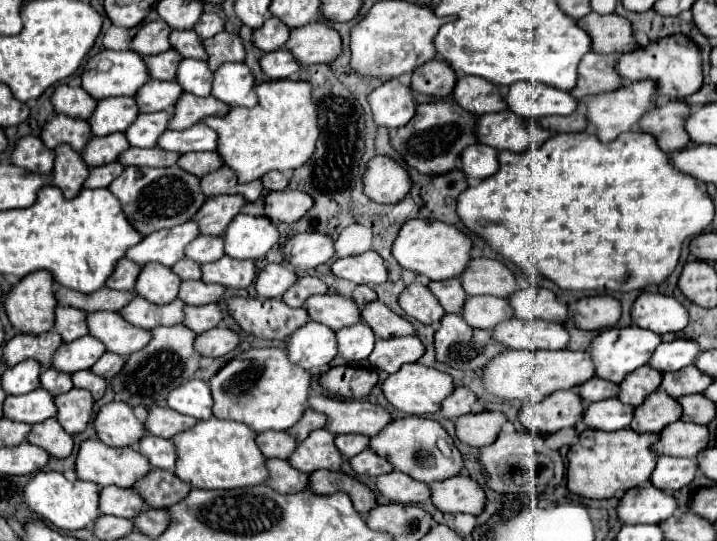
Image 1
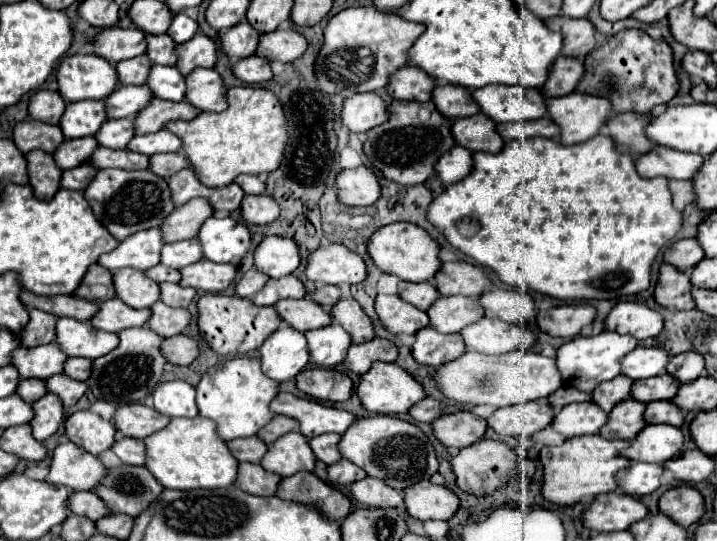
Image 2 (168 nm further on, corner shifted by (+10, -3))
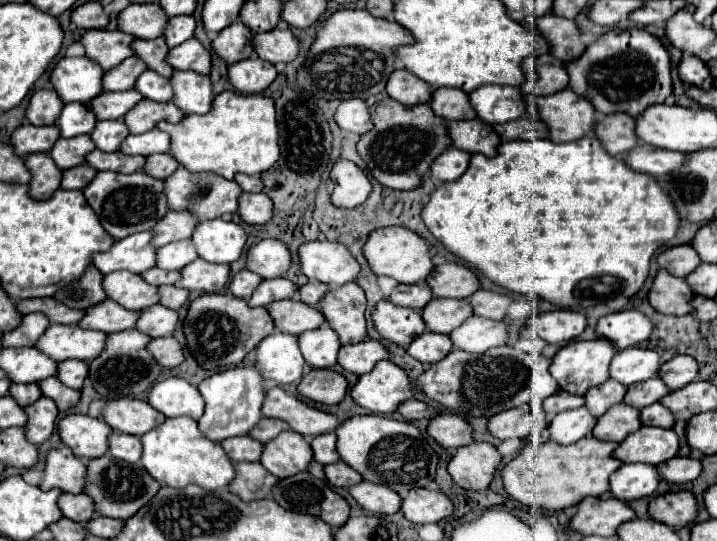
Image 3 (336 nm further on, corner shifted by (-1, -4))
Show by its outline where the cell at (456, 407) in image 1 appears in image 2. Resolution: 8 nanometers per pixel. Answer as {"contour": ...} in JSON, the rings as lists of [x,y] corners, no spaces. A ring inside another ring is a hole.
{"contour":[[[423,398],[421,402],[417,402],[417,406],[409,408],[409,414],[417,422],[429,422],[429,420],[435,420],[437,416],[441,416],[441,404],[433,398]]]}

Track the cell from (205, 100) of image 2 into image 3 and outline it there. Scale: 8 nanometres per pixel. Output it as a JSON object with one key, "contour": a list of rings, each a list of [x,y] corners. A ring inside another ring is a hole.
{"contour":[[[174,71],[170,81],[172,89],[176,89],[176,97],[172,99],[172,103],[184,109],[186,115],[204,115],[212,109],[214,93],[208,75],[200,75],[194,71]]]}

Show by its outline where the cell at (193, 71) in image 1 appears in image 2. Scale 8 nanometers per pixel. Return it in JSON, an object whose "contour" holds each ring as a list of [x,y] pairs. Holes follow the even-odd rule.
{"contour":[[[153,66],[145,86],[155,98],[181,102],[185,98],[185,78],[175,66]]]}

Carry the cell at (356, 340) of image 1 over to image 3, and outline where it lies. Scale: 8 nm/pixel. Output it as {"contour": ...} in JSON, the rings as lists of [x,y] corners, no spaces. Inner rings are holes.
{"contour":[[[322,325],[314,331],[306,331],[298,337],[304,359],[312,369],[326,369],[338,363],[338,351],[342,347],[338,333],[330,325]]]}

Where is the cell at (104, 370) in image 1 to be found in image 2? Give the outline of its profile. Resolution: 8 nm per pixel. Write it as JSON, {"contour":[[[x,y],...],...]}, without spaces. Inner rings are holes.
{"contour":[[[67,358],[63,374],[73,380],[87,380],[91,374],[91,360],[89,358]]]}

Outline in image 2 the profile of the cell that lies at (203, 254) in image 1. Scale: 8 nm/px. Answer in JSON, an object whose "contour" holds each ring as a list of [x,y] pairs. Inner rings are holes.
{"contour":[[[195,238],[183,240],[183,242],[171,242],[161,248],[161,264],[169,266],[169,268],[179,270],[201,258],[203,258],[201,246],[199,246],[199,240],[195,240]]]}

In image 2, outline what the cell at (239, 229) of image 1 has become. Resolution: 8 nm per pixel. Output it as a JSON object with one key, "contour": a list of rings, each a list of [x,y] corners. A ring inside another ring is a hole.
{"contour":[[[207,218],[197,234],[203,258],[211,262],[237,262],[251,246],[251,236],[245,224],[233,218]]]}

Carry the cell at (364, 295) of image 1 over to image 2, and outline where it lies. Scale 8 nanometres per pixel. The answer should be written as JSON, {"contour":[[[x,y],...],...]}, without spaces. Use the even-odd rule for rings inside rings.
{"contour":[[[319,286],[319,288],[315,288],[315,292],[311,292],[311,300],[325,308],[333,306],[339,298],[341,298],[341,292],[337,286]]]}

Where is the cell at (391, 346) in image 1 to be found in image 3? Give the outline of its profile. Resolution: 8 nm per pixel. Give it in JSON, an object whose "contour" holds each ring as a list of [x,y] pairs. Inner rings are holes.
{"contour":[[[366,339],[356,345],[344,345],[338,353],[338,363],[350,373],[364,375],[370,369],[374,369],[374,365],[378,361],[388,359],[388,357],[390,357],[390,353],[380,341]]]}

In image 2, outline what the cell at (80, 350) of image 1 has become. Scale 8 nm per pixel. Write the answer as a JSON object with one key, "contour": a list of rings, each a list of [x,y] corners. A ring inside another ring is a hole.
{"contour":[[[55,344],[35,346],[35,348],[17,348],[13,352],[13,368],[17,368],[19,378],[39,378],[45,380],[49,376],[63,372],[65,354]]]}

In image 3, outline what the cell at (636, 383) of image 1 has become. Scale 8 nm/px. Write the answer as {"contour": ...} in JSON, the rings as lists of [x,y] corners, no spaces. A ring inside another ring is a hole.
{"contour":[[[610,379],[604,385],[598,385],[596,389],[590,389],[584,397],[586,397],[586,407],[592,409],[592,413],[596,413],[596,417],[600,417],[610,407],[622,403],[624,395],[626,395],[626,385]]]}

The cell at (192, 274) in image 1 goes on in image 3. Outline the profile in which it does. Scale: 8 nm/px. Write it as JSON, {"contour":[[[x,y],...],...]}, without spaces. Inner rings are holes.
{"contour":[[[152,267],[152,269],[144,271],[142,277],[146,283],[160,287],[160,285],[174,285],[182,275],[180,275],[180,271],[164,271],[164,269]]]}

